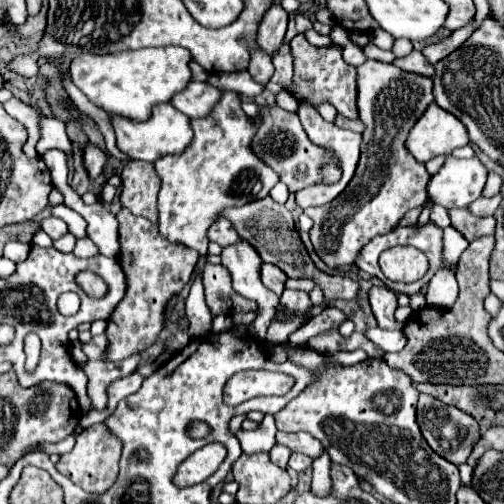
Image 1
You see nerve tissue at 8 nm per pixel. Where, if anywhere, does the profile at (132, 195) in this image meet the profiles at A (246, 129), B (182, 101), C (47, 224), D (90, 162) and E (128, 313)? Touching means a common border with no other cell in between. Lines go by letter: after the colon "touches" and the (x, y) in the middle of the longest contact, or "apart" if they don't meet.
A: touches (158, 191)
B: apart
C: apart
D: apart
E: touches (139, 215)

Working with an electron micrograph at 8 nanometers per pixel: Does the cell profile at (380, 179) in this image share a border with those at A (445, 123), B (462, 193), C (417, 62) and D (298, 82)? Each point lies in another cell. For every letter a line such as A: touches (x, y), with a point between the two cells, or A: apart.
A: touches (408, 134)
B: touches (426, 189)
C: touches (410, 72)
D: touches (356, 92)

